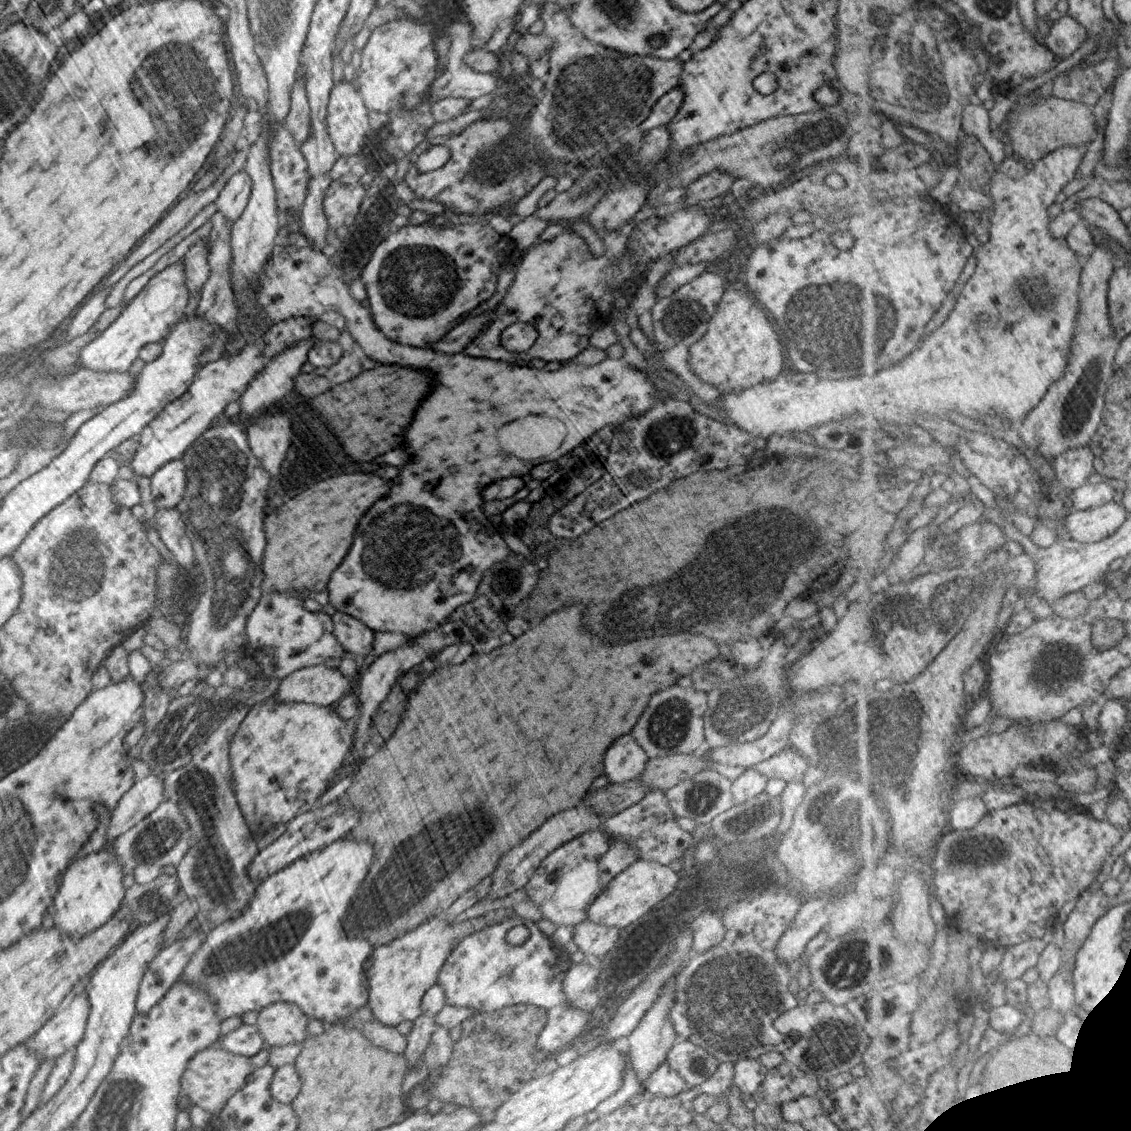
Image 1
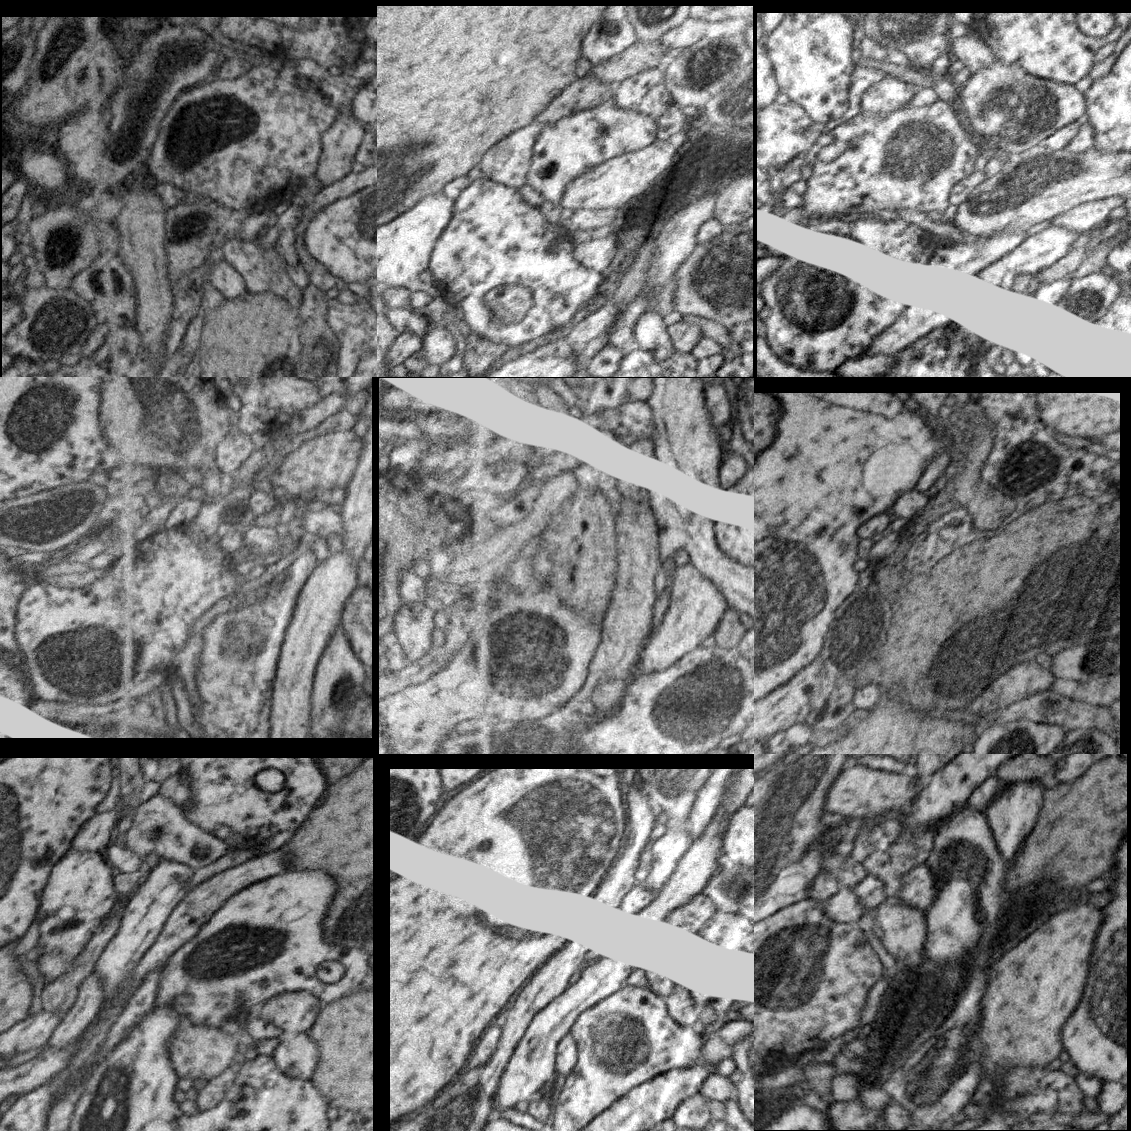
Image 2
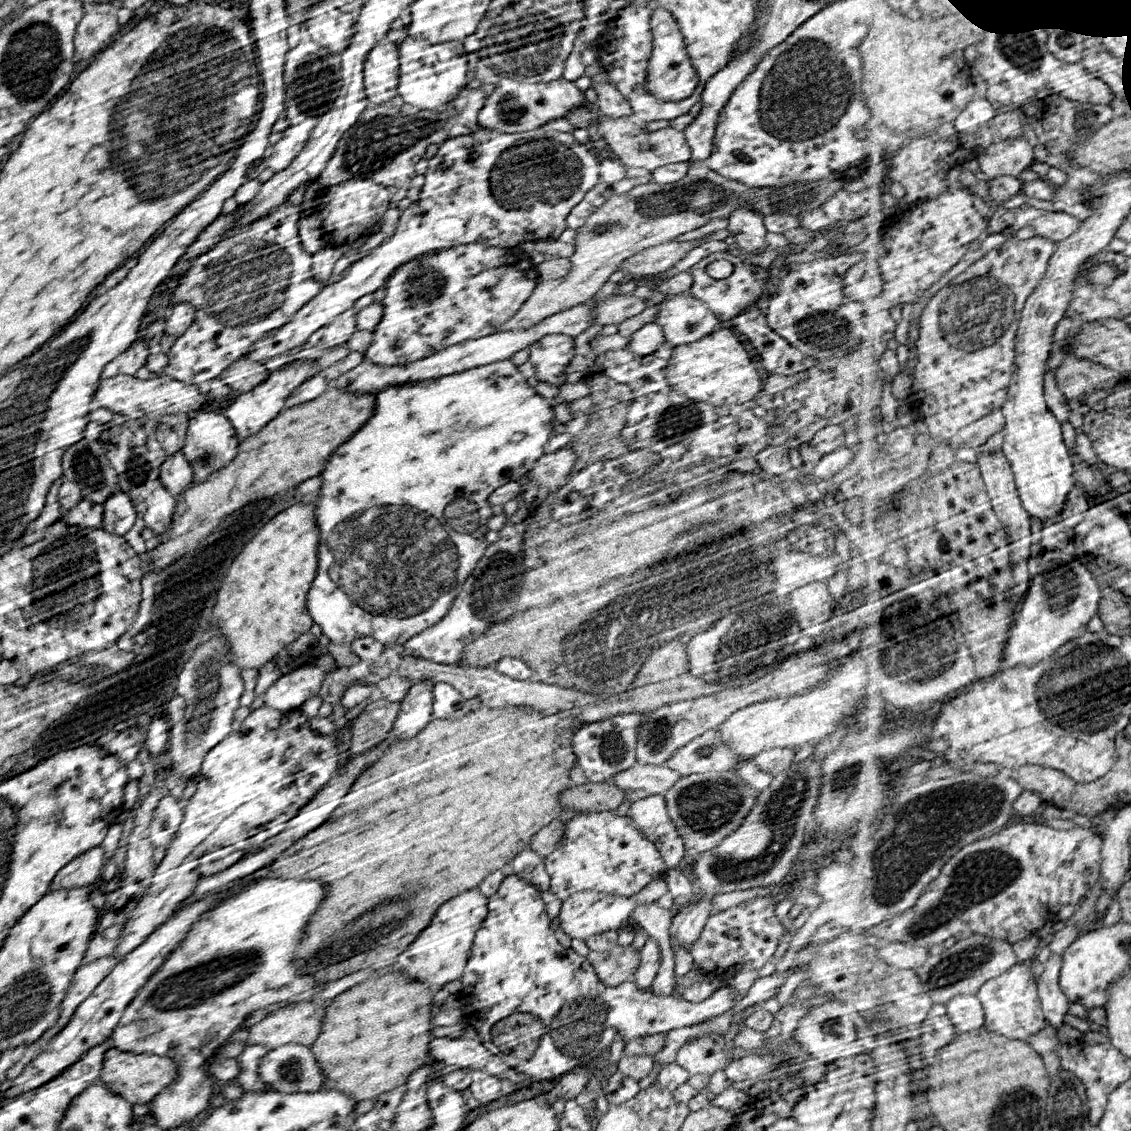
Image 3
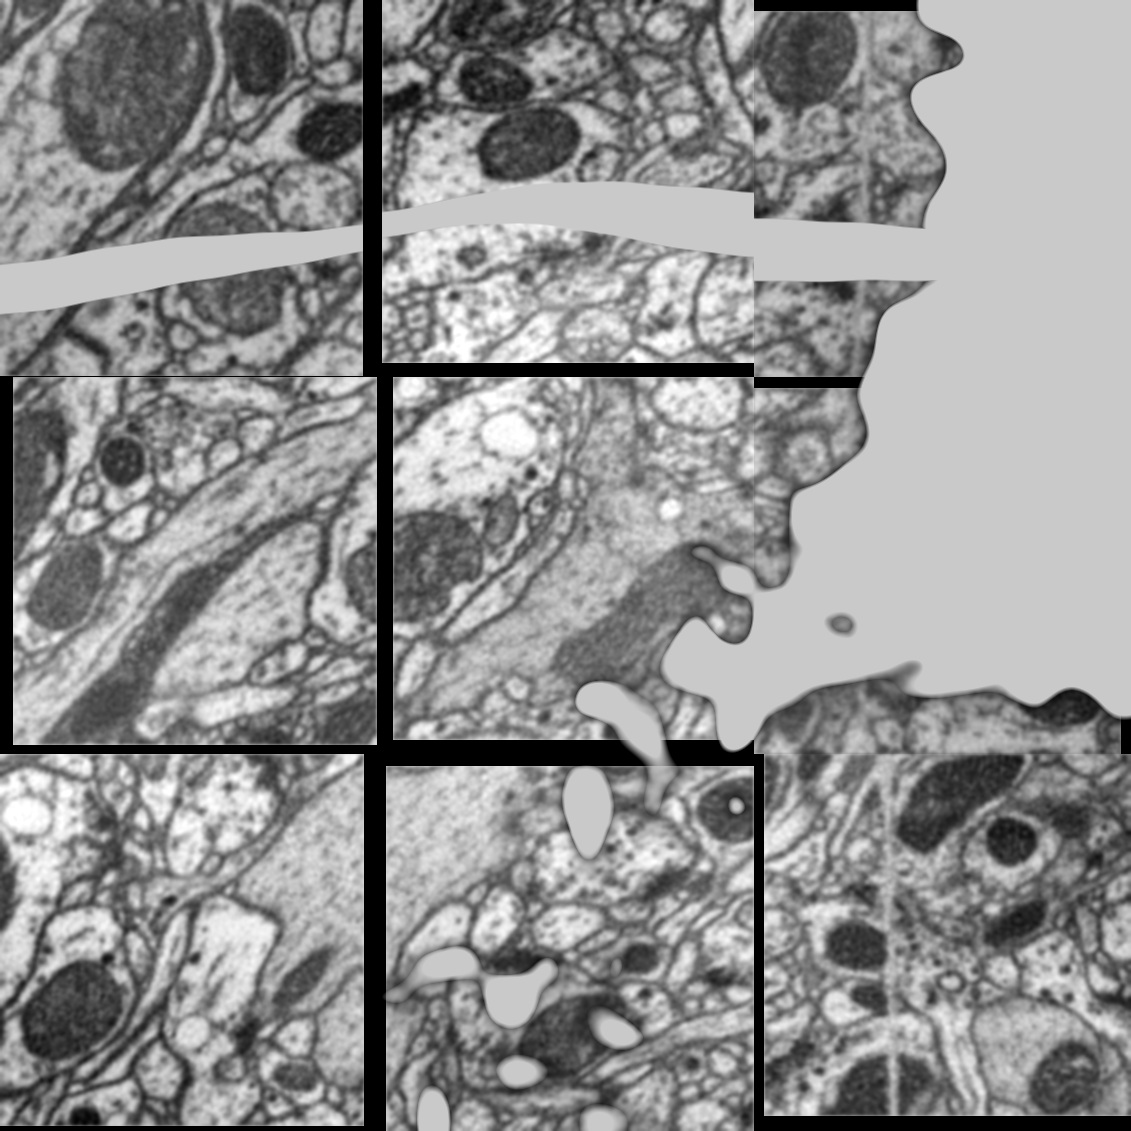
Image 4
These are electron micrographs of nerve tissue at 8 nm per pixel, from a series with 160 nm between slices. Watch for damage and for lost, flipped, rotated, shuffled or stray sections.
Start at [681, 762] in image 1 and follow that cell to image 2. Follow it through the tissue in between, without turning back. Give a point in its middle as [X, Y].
[642, 56]

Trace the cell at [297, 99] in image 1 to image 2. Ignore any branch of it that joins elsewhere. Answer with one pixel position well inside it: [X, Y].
[707, 798]

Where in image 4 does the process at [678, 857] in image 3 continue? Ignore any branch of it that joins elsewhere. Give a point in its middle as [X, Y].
[669, 807]

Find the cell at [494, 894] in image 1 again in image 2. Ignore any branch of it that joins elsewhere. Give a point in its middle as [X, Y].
[508, 161]

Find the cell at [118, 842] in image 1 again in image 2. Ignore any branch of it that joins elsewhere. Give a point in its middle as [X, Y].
[157, 826]

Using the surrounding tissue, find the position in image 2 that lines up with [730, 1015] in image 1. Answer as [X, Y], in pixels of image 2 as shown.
[724, 287]

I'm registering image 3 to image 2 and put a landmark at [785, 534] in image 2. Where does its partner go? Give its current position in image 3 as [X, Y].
[400, 503]

